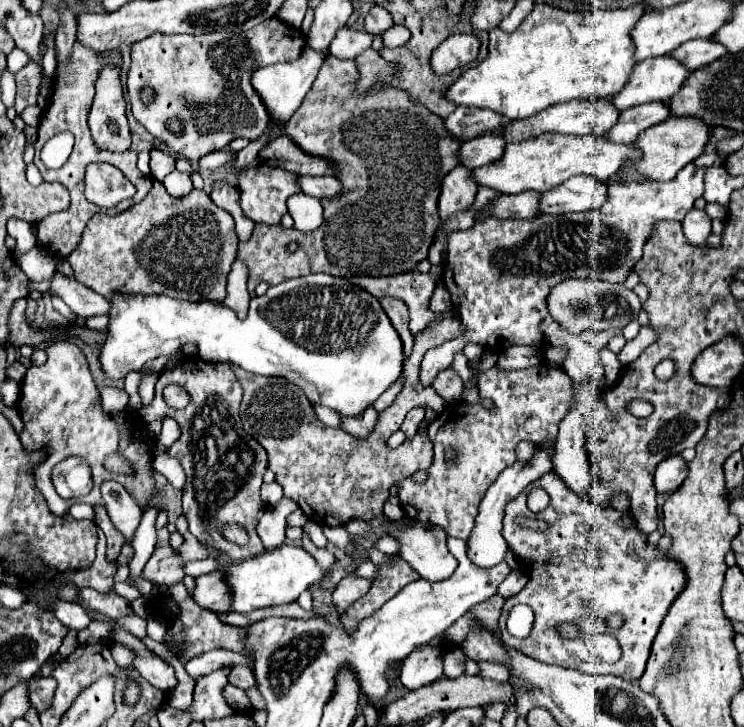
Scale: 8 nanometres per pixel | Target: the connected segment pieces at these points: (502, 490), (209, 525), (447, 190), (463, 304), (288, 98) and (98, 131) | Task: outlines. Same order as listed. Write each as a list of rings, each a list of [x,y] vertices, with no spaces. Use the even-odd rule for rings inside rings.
[[[544,440],[540,444],[534,446],[534,456],[528,462],[514,462],[512,466],[504,468],[498,476],[498,480],[488,488],[482,504],[480,504],[480,512],[476,518],[476,526],[468,538],[468,554],[472,558],[472,562],[476,562],[476,566],[480,568],[490,568],[492,564],[498,564],[504,560],[504,552],[508,548],[508,544],[504,542],[502,536],[502,516],[504,516],[504,506],[516,498],[520,492],[524,492],[526,486],[530,486],[534,480],[538,480],[540,476],[544,476],[546,472],[552,470],[552,452],[554,452],[556,440]]]
[[[182,356],[174,368],[160,374],[154,400],[140,408],[144,420],[170,416],[180,424],[182,436],[166,452],[178,458],[186,472],[182,508],[188,516],[190,532],[200,540],[200,544],[226,554],[230,560],[248,560],[266,550],[256,534],[256,526],[266,508],[260,498],[260,486],[264,470],[268,468],[268,454],[250,434],[244,432],[240,400],[242,386],[228,362],[204,362],[198,356]],[[172,382],[182,384],[190,394],[190,404],[180,412],[172,412],[172,408],[162,400],[164,386]],[[222,524],[240,524],[250,536],[248,544],[240,546],[226,540],[220,532]]]
[[[458,164],[442,180],[442,192],[440,192],[440,200],[438,200],[440,218],[444,220],[458,210],[470,208],[474,202],[476,190],[478,190],[478,186],[476,186],[476,182],[472,182],[472,170]]]
[[[688,164],[670,182],[644,180],[644,182],[630,182],[630,184],[624,184],[624,182],[608,184],[610,200],[600,210],[566,214],[566,216],[540,214],[530,220],[502,220],[502,218],[490,216],[490,218],[478,220],[470,230],[452,232],[446,238],[448,252],[444,258],[442,282],[452,296],[454,310],[458,312],[462,324],[466,326],[466,334],[456,340],[444,342],[442,346],[436,346],[424,354],[424,360],[420,364],[422,386],[432,386],[436,374],[440,370],[446,370],[448,364],[452,362],[452,356],[456,352],[462,352],[462,348],[468,342],[490,346],[494,350],[500,350],[500,348],[512,346],[512,344],[534,344],[538,348],[544,348],[546,344],[566,346],[568,356],[564,360],[564,372],[572,378],[572,382],[576,386],[586,384],[592,378],[596,378],[596,382],[602,380],[604,370],[598,360],[600,350],[596,348],[596,344],[600,344],[600,348],[602,348],[602,344],[606,346],[602,334],[600,334],[600,342],[596,338],[596,332],[592,332],[592,330],[584,332],[580,336],[568,334],[546,314],[544,296],[548,296],[548,290],[556,282],[562,282],[564,278],[600,278],[600,280],[622,284],[626,280],[626,276],[630,274],[634,262],[642,256],[642,246],[644,246],[654,222],[656,220],[682,220],[692,210],[694,202],[702,196],[704,174],[706,174],[704,166]]]
[[[306,46],[304,54],[298,60],[286,62],[286,64],[272,64],[272,66],[266,66],[266,68],[258,68],[252,74],[252,86],[256,88],[260,98],[264,98],[264,104],[268,106],[270,116],[272,116],[272,120],[276,124],[288,122],[288,118],[296,112],[296,108],[304,100],[306,92],[310,90],[320,66],[324,64],[326,56],[328,56],[328,52],[318,52],[318,50],[310,48],[310,46]]]
[[[104,68],[96,82],[96,96],[90,108],[88,126],[100,150],[124,152],[130,148],[126,102],[120,84],[120,68]]]

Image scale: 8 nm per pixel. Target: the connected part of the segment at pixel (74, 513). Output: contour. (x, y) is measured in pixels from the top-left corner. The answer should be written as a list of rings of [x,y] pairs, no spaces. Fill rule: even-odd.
[[[74,504],[74,506],[70,508],[70,516],[72,516],[72,518],[80,518],[80,520],[96,522],[96,516],[94,516],[94,510],[90,508],[90,504]]]

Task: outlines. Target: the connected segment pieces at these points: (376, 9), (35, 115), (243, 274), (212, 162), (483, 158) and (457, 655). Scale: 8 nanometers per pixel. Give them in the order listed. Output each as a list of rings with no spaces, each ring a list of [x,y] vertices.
[[[374,4],[374,6],[368,10],[366,18],[364,18],[364,30],[370,32],[370,34],[382,34],[382,32],[388,30],[392,24],[394,24],[394,22],[392,22],[392,16],[388,14],[388,10],[384,10],[384,8],[378,6],[378,4]]]
[[[28,106],[28,108],[20,114],[20,118],[26,122],[26,126],[38,126],[38,122],[40,122],[40,118],[42,118],[42,110],[40,110],[38,106]]]
[[[236,258],[232,264],[232,270],[228,274],[226,302],[228,302],[228,306],[232,306],[236,310],[236,314],[240,314],[240,318],[244,318],[244,314],[248,312],[248,302],[250,302],[250,294],[246,290],[246,280],[248,280],[248,266]]]
[[[224,151],[213,152],[200,158],[199,167],[201,169],[206,168],[206,169],[214,170],[218,167],[225,165],[231,160],[232,157],[230,153]]]
[[[484,134],[460,146],[460,162],[468,168],[480,168],[502,158],[506,140],[498,134]]]
[[[452,648],[444,654],[444,676],[446,678],[456,678],[464,674],[464,660],[466,654],[462,652],[462,648]]]

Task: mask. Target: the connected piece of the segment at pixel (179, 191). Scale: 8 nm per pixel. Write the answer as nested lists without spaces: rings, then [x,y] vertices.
[[[176,169],[168,174],[162,183],[170,196],[174,198],[182,198],[182,196],[186,196],[193,189],[190,174]]]

